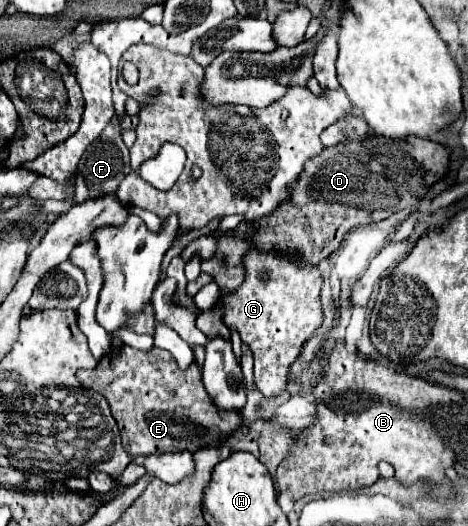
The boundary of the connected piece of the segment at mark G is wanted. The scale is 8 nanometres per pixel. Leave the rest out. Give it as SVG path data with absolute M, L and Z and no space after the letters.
M251 250L245 260L247 276L235 294L225 298L225 324L235 326L241 340L251 346L255 358L255 384L267 396L285 390L287 370L301 354L301 346L321 326L323 312L319 302L321 272L317 266L299 266L277 252L263 254Z

